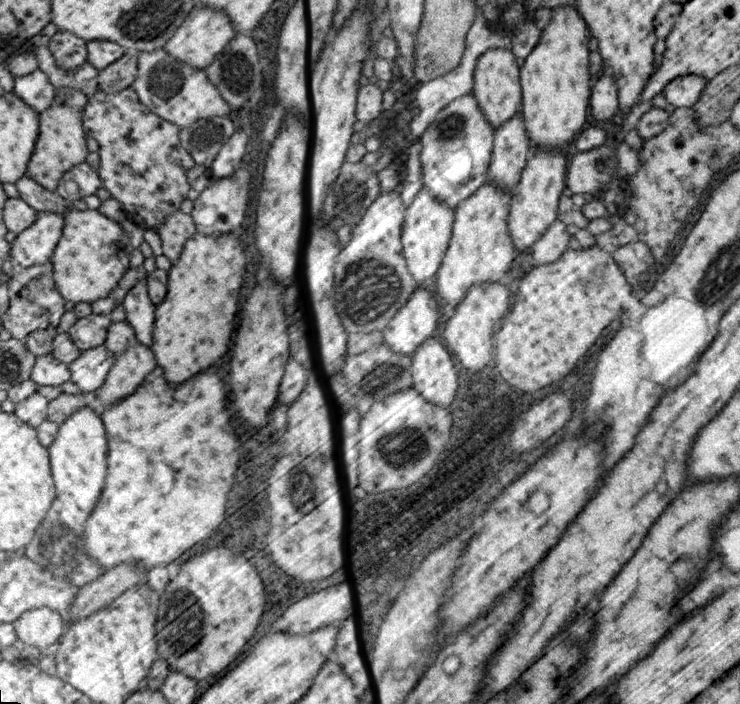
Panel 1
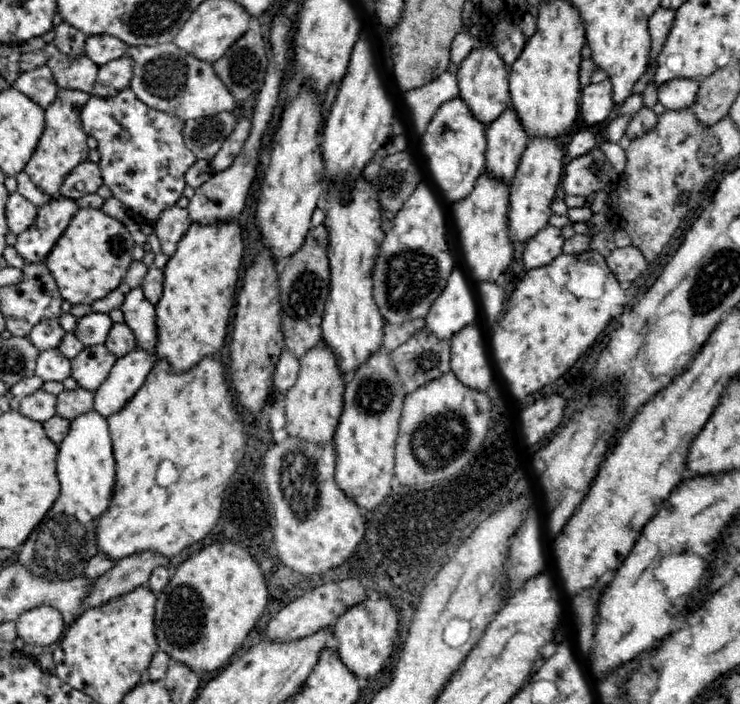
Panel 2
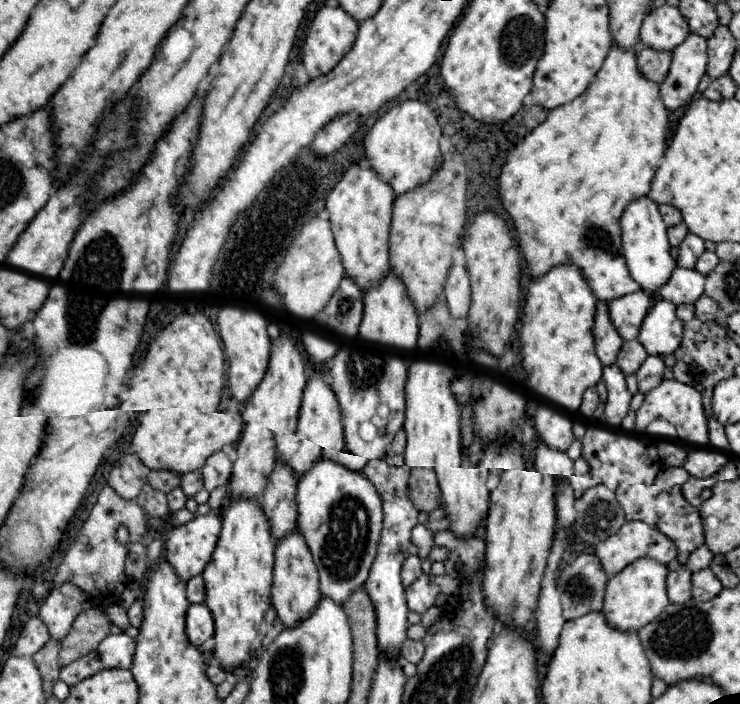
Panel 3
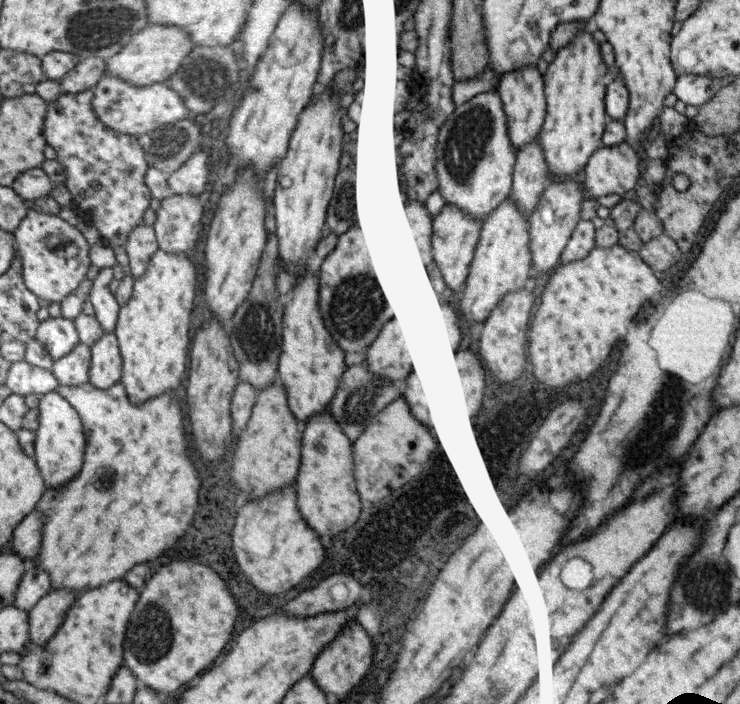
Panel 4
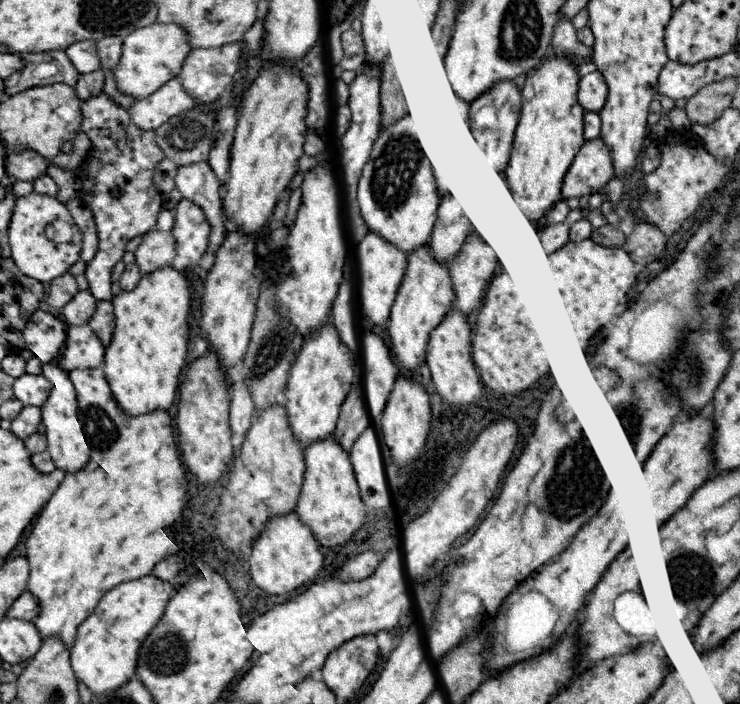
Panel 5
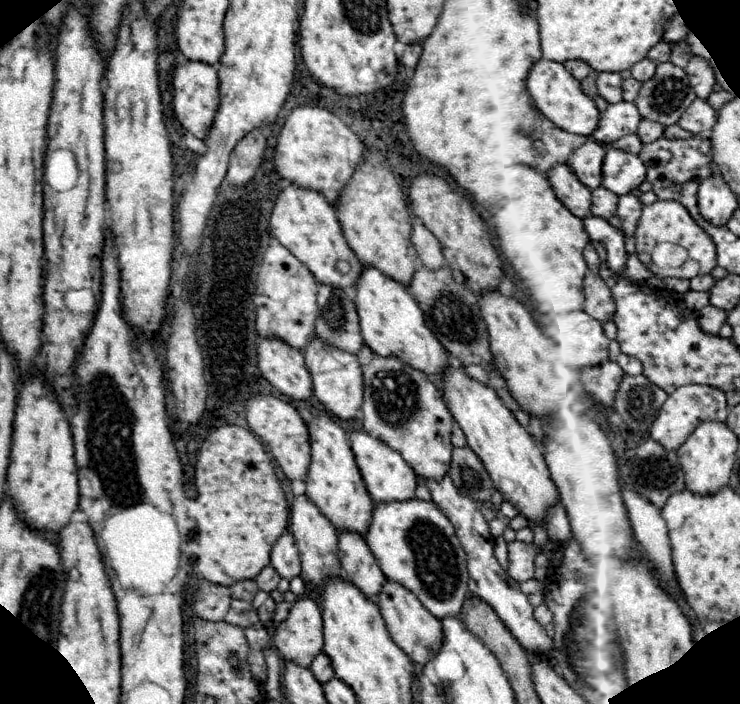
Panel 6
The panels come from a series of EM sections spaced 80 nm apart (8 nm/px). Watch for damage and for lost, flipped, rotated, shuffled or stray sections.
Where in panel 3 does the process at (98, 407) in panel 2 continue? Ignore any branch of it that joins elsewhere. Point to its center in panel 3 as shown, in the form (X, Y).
(607, 341)

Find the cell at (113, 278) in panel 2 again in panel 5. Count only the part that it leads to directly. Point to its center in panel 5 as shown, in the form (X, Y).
(37, 258)

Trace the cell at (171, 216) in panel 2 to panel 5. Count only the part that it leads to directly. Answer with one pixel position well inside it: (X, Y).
(155, 252)

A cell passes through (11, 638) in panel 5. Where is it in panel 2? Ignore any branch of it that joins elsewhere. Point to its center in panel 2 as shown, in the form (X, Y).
(42, 627)

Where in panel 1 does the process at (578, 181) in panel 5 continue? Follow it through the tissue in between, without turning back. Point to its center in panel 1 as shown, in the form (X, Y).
(589, 171)

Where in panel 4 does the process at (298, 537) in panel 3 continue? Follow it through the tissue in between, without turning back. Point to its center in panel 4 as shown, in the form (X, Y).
(522, 93)

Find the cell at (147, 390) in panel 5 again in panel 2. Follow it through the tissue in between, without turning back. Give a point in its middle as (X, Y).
(192, 317)

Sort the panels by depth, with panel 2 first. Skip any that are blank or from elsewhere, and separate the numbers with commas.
2, 1, 4, 6, 3, 5

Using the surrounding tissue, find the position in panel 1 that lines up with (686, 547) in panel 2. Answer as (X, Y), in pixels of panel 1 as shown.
(697, 541)

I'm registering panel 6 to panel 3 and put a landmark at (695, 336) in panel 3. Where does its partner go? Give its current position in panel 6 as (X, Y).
(655, 155)

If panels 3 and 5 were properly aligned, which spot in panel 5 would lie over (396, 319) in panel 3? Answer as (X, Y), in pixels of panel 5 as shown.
(309, 391)

